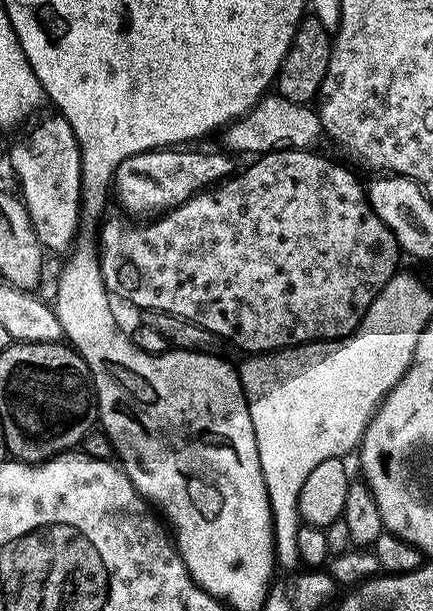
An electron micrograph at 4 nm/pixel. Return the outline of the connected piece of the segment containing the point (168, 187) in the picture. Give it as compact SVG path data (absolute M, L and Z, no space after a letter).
M163 149L130 155L118 166L114 174L114 197L120 200L124 209L129 209L138 216L154 217L169 209L176 208L183 202L218 181L233 173L235 158L227 152L202 153L187 149Z

